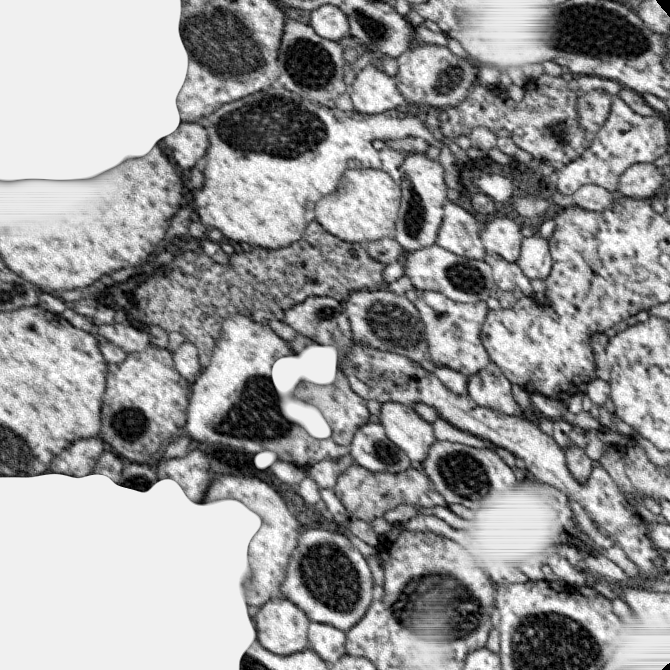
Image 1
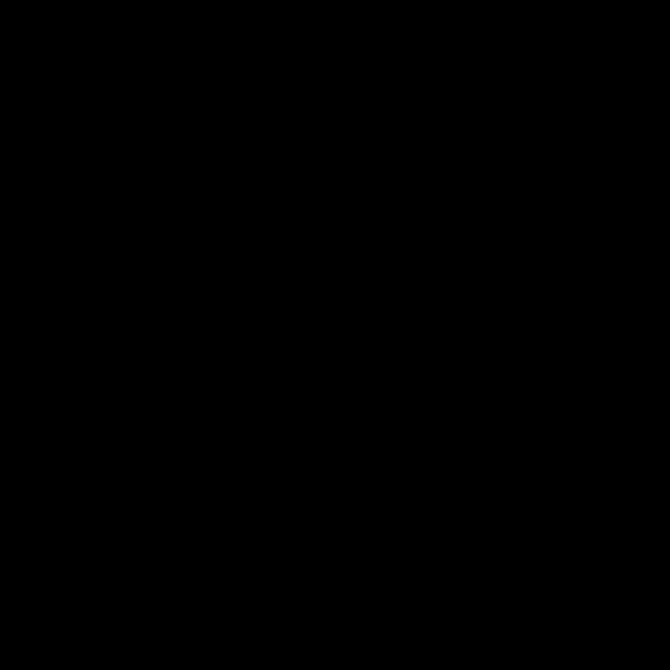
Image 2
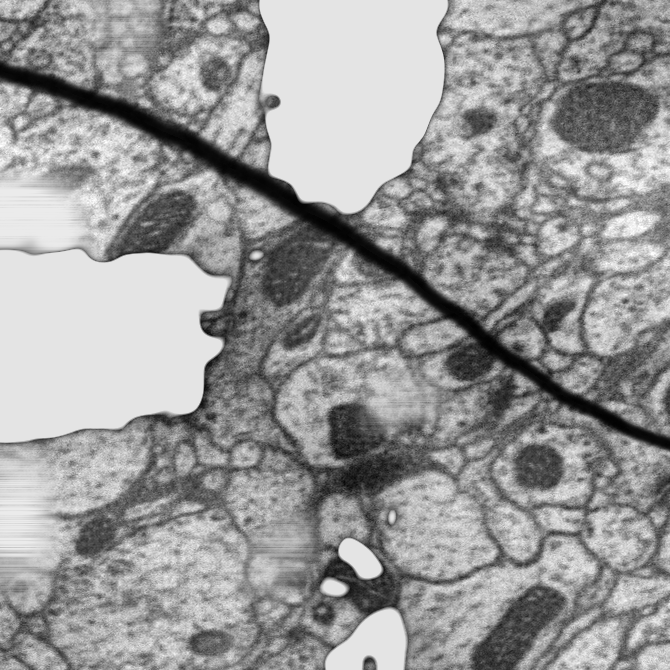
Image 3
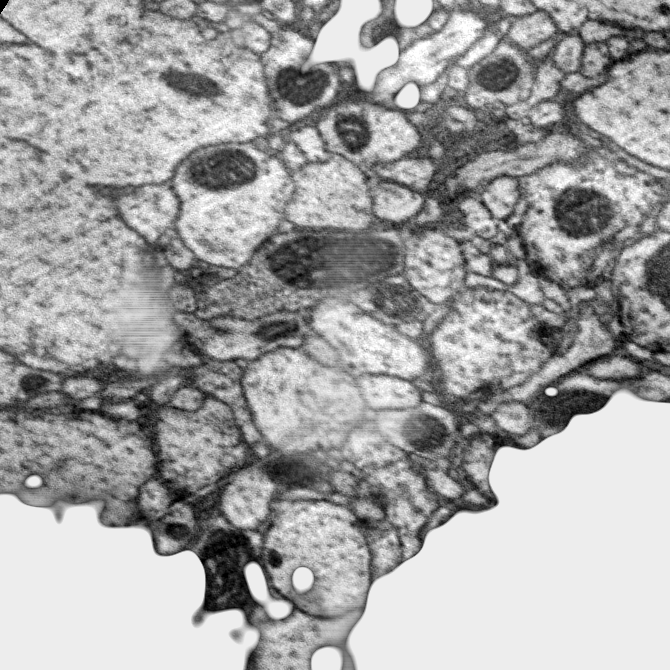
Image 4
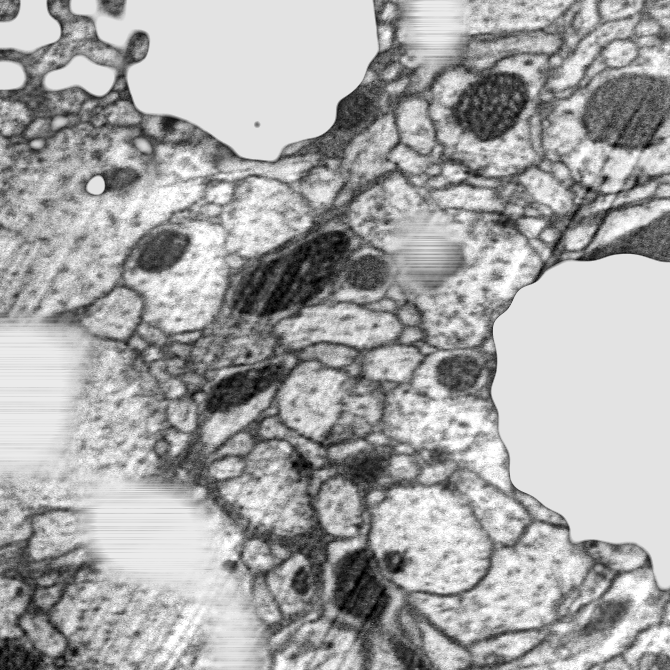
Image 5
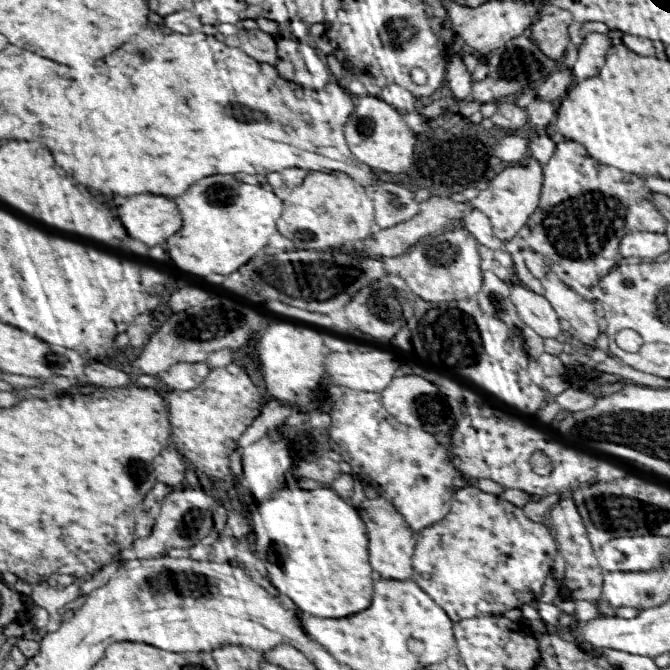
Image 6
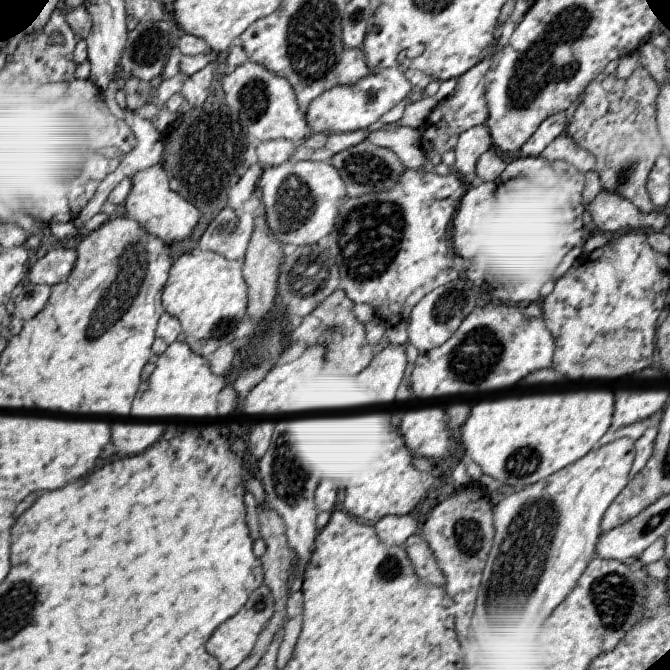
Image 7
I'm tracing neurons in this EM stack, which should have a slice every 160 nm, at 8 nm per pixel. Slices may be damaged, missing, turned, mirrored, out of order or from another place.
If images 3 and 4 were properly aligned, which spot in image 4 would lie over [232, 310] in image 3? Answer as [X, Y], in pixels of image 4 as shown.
[243, 272]

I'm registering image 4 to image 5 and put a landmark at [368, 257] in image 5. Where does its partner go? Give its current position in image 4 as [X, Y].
[402, 284]

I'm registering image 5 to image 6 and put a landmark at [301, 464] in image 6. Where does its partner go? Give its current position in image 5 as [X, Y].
[372, 477]

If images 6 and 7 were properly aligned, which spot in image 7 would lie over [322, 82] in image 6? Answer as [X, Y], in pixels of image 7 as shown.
[87, 253]

